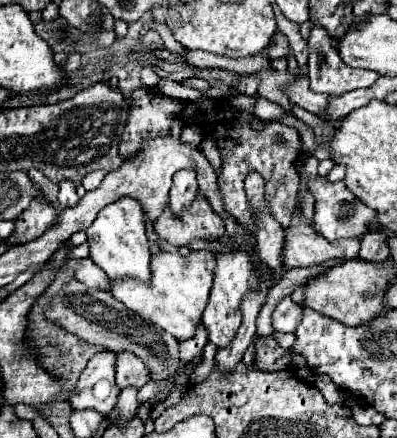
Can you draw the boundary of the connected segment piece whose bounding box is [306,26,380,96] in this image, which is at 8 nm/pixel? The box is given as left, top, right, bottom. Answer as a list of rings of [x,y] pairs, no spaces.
[[[312,26],[312,34],[308,40],[308,64],[306,64],[306,68],[308,68],[310,88],[314,92],[322,92],[326,96],[338,96],[338,94],[346,94],[346,92],[356,90],[356,88],[368,88],[380,78],[380,74],[374,70],[346,66],[346,62],[342,62],[342,58],[338,56],[338,48],[334,44],[330,44],[330,36],[320,26]]]

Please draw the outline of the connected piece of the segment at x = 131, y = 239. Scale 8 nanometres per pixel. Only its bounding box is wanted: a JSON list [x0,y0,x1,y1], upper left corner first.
[86,198,150,282]

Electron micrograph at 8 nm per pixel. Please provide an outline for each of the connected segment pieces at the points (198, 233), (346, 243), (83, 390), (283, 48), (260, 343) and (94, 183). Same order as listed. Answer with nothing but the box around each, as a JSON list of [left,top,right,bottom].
[[154,196,226,246],[284,216,360,268],[68,350,120,414],[264,32,290,58],[256,336,290,370],[82,170,106,190]]

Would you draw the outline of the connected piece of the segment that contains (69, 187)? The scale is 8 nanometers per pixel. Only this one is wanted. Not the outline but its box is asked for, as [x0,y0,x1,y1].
[58,182,78,208]

